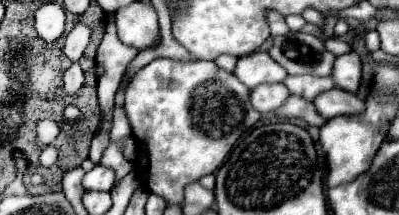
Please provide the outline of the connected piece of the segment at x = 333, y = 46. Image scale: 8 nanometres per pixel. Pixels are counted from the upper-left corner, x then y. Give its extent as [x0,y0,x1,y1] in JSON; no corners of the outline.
[325,37,351,55]

